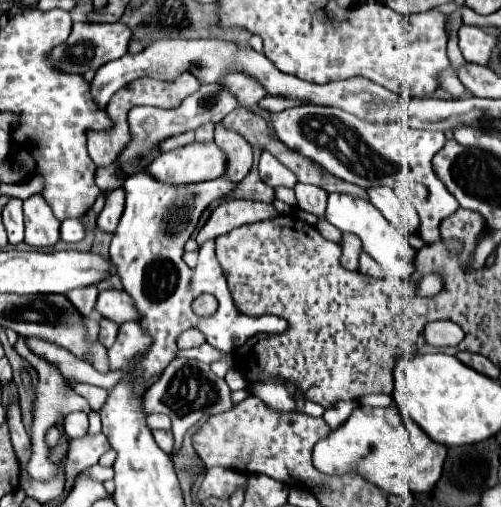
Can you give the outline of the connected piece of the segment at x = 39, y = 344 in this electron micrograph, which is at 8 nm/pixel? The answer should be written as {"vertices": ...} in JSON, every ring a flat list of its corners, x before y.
{"vertices":[[27,338,27,346,35,354,39,354,39,356,47,358,49,362,57,364,57,368,61,370,61,374,65,376,65,380,69,382,69,386,73,384,73,380,79,380,79,382,87,382,87,384,95,384,95,386,101,386,105,390,111,390,125,376,125,372,121,371,111,371,109,374,101,374,93,366,89,366,87,362,83,362,83,360,75,358,73,354,69,354,67,350,63,350,61,346,45,342,45,340]]}

